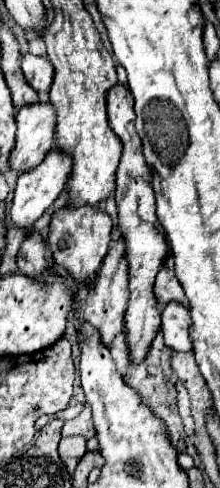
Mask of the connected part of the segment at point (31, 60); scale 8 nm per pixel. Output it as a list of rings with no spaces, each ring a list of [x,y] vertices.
[[[24,54],[22,60],[20,60],[20,68],[24,72],[26,82],[38,92],[38,96],[42,100],[48,98],[48,88],[52,86],[52,78],[54,78],[52,64],[42,56]]]

